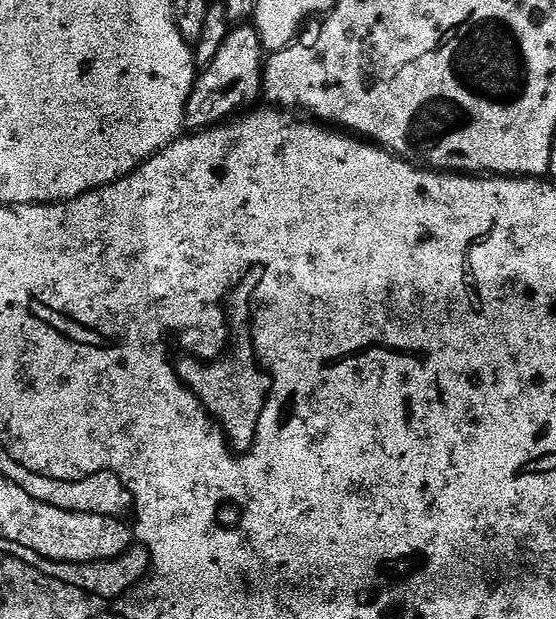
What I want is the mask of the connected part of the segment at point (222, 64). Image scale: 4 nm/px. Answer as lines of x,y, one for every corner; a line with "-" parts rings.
234,25
224,37
216,57
201,68
194,88
188,97
185,126
190,129
209,129
237,116
257,95
263,94
262,73
264,52
258,31
252,25

